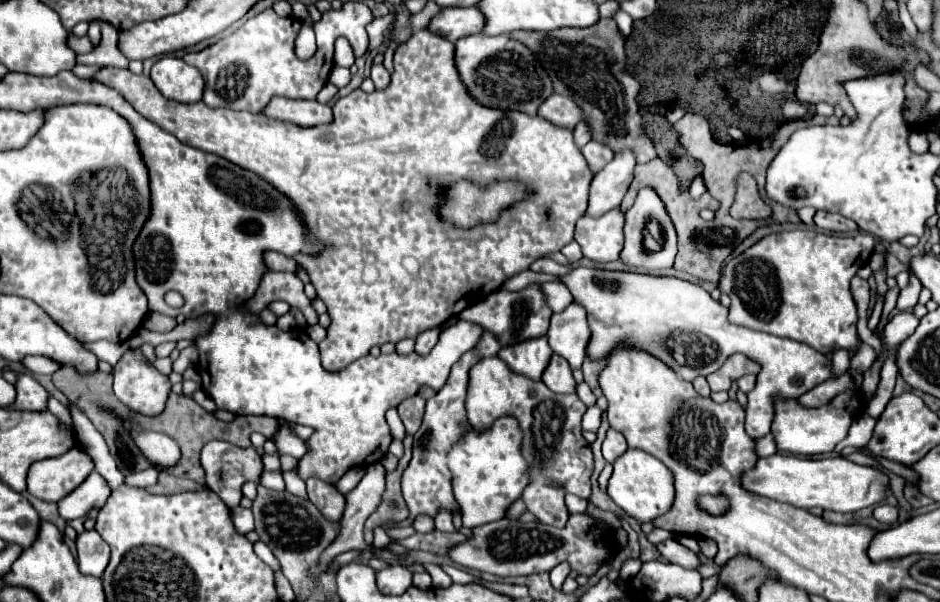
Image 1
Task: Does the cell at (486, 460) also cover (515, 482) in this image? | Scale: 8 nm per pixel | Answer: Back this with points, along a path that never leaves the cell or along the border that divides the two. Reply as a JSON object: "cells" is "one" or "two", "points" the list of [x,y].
{"cells":"one","points":[[501,464]]}

